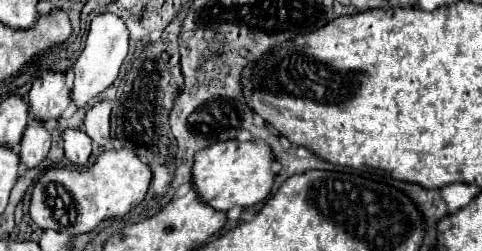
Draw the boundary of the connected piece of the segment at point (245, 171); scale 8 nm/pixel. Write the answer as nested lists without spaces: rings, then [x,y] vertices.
[[[262,139],[256,141],[218,141],[210,145],[208,149],[202,149],[196,153],[194,161],[194,185],[208,205],[212,205],[218,211],[228,211],[234,205],[252,207],[260,201],[264,201],[276,181],[276,173],[270,169],[276,163],[276,157],[270,149],[270,145]]]

